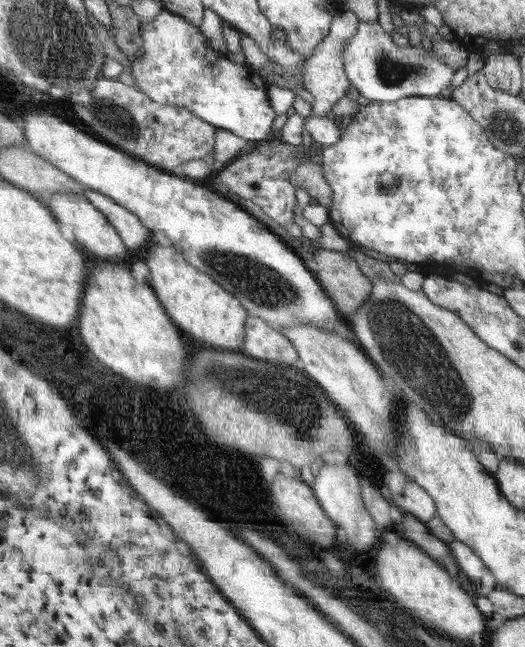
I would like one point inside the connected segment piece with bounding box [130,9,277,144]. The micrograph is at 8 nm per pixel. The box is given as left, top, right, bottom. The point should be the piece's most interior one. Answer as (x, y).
(176, 67)

